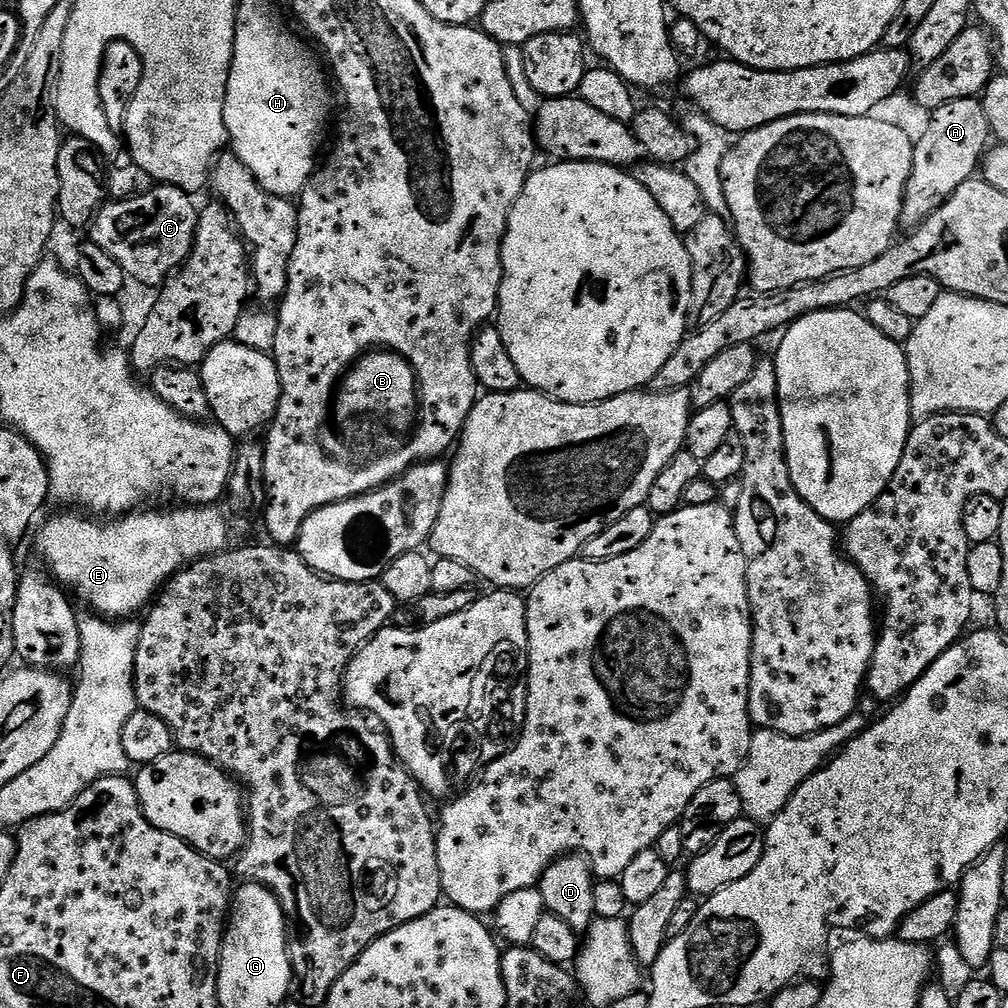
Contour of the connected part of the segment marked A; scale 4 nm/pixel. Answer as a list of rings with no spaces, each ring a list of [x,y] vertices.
[[[958,98],[954,102],[946,102],[946,106],[935,109],[931,113],[928,125],[924,133],[914,140],[912,150],[912,165],[910,166],[910,178],[906,182],[904,201],[902,202],[902,214],[900,215],[901,225],[905,229],[917,228],[938,206],[942,206],[962,186],[962,182],[973,179],[977,175],[978,165],[983,161],[989,147],[992,131],[986,122],[986,110],[980,105],[976,98]]]

